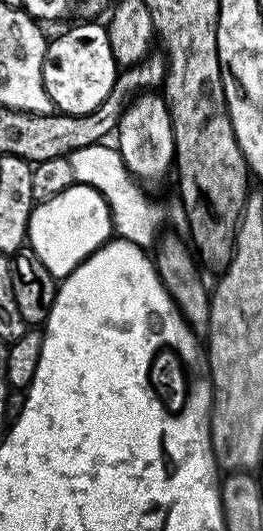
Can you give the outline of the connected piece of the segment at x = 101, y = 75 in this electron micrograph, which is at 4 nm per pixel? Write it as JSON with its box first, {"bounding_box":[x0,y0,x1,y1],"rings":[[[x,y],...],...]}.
{"bounding_box":[43,20,117,116],"rings":[[[95,20],[84,21],[84,26],[75,26],[64,32],[60,38],[52,37],[47,47],[47,55],[43,61],[43,86],[47,90],[50,105],[64,115],[78,116],[94,113],[109,96],[117,75],[117,63],[113,56],[113,48],[109,48],[109,36],[106,25]]]}

